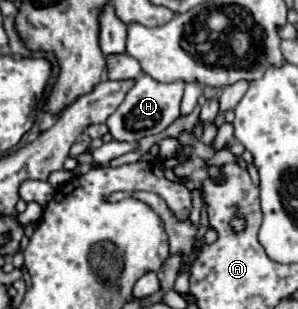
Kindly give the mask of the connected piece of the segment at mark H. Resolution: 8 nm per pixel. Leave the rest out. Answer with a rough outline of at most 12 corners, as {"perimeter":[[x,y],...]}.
{"perimeter":[[143,74],[109,116],[115,140],[157,136],[185,84]]}

